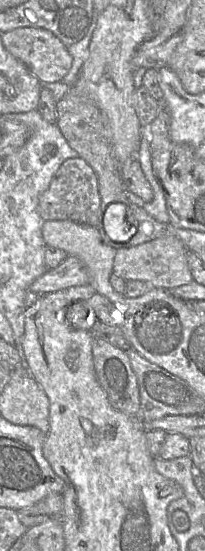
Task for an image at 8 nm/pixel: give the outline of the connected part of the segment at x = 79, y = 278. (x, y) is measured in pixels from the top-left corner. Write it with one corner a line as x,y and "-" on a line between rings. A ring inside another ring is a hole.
68,256
57,267
35,279
29,290
40,295
86,284
89,284
89,277
83,263
75,256

